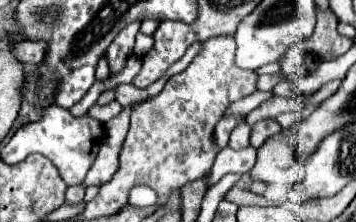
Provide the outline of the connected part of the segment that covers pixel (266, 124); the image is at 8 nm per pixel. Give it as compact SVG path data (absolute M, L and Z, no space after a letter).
M261 120L253 126L253 134L251 134L251 146L253 148L261 148L267 139L281 132L281 126L277 122L271 120Z

